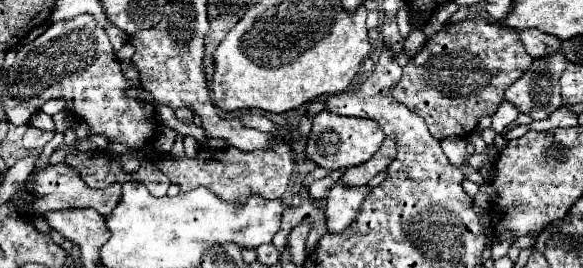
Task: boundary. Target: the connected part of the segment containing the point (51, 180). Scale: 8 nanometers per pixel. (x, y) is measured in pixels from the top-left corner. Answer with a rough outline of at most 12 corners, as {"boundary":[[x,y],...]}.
{"boundary":[[64,163],[34,169],[40,213],[92,207],[108,215],[122,187],[86,187]]}

